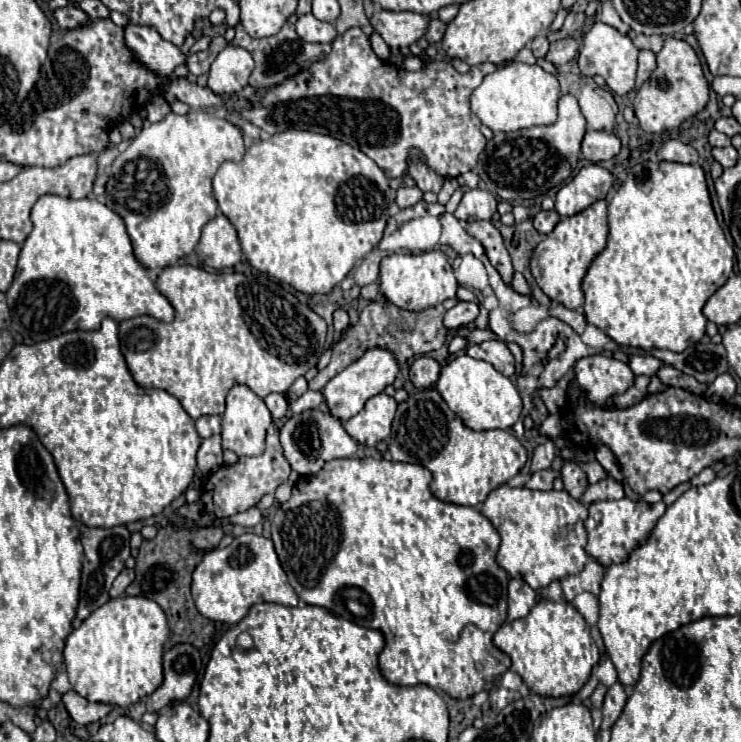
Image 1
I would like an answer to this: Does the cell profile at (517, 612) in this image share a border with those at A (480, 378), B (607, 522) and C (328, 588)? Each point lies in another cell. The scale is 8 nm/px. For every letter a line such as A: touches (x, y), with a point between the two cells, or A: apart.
A: apart
B: apart
C: touches (507, 599)

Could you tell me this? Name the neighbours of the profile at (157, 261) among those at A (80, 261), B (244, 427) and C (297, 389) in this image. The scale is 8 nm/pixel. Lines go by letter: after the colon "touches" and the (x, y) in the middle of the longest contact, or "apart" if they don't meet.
A: touches (128, 235)
B: apart
C: apart

